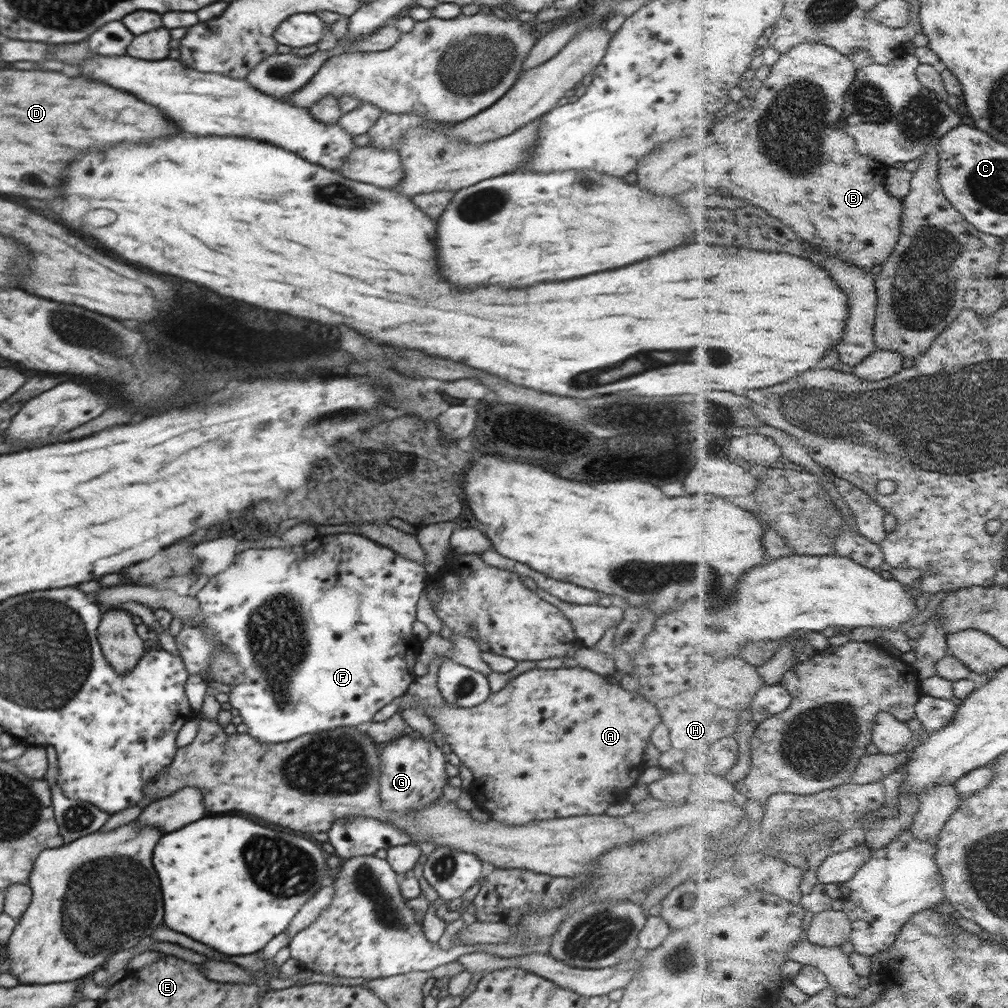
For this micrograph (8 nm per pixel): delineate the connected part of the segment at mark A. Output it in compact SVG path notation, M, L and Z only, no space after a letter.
M535 667L510 680L500 691L491 692L489 697L478 706L462 708L448 702L427 706L427 704L419 704L419 702L403 702L403 697L398 699L402 701L397 702L400 709L420 707L422 712L432 720L437 729L445 734L445 743L450 744L452 753L458 756L459 760L473 772L473 777L476 778L478 794L474 792L472 796L474 796L474 801L478 802L478 806L482 804L480 808L489 813L492 820L518 826L532 820L561 819L582 815L604 815L610 805L622 803L625 800L628 788L637 784L638 777L644 772L646 767L643 756L651 740L651 734L658 724L668 721L672 712L662 706L644 700L634 691L628 691L628 688L620 687L620 683L609 682L607 678L609 677L580 667L558 669Z

